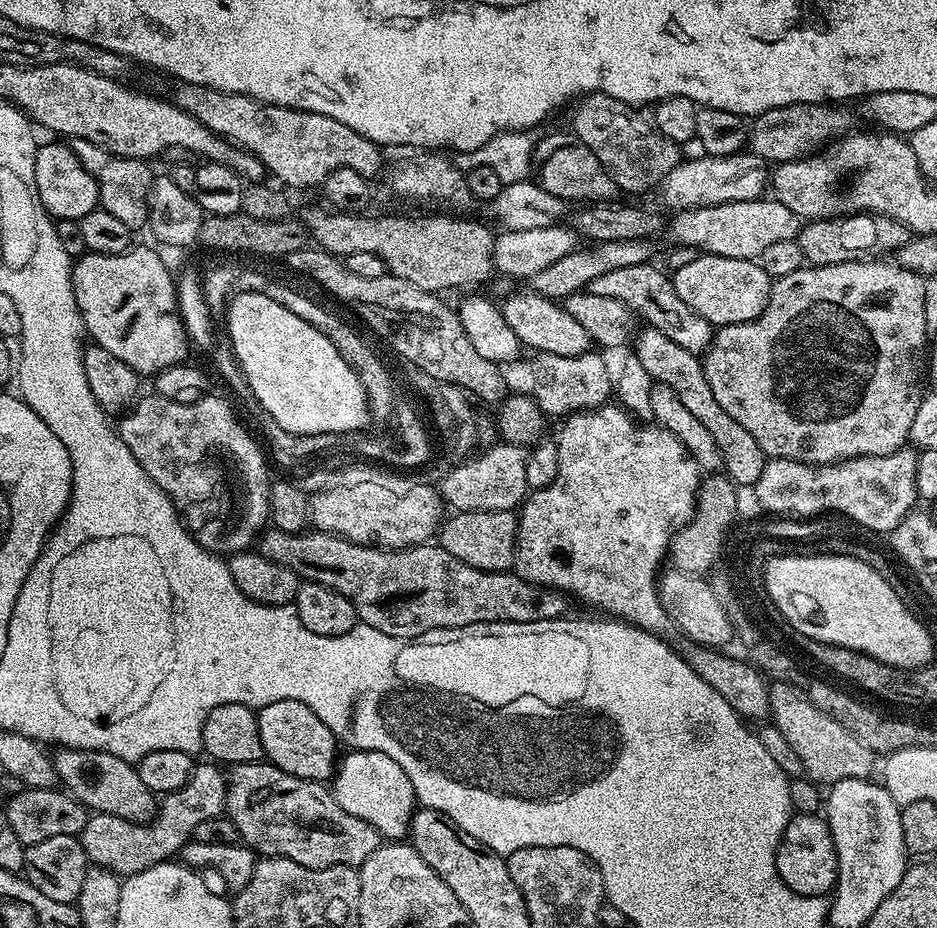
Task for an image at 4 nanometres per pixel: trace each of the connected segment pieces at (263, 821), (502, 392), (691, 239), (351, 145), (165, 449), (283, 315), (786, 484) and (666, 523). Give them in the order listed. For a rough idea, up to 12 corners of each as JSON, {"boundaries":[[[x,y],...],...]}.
{"boundaries":[[[233,764],[226,815],[261,857],[356,868],[380,848],[327,783]],[[317,247],[294,265],[396,356],[469,397],[510,388],[437,293],[350,274]],[[774,198],[685,208],[677,245],[756,260],[802,221]],[[177,83],[174,102],[292,188],[375,181],[381,145],[338,118]],[[220,396],[118,420],[208,552],[269,523],[266,452]],[[229,299],[247,391],[282,430],[358,432],[368,394],[331,335]],[[918,452],[765,463],[769,517],[837,512],[891,534],[917,507]],[[612,402],[555,437],[514,571],[664,634],[700,467]]]}

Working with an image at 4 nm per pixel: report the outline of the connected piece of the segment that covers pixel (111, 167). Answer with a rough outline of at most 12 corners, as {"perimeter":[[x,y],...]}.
{"perimeter":[[70,140],[99,207],[127,228],[148,224],[154,172],[94,142]]}

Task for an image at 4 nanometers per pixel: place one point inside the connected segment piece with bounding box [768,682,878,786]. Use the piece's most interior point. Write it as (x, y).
(829, 753)

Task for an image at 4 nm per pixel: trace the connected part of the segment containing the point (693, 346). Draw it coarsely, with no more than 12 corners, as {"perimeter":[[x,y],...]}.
{"perimeter":[[655,263],[622,266],[587,291],[618,298],[682,350],[707,352],[714,326]]}

